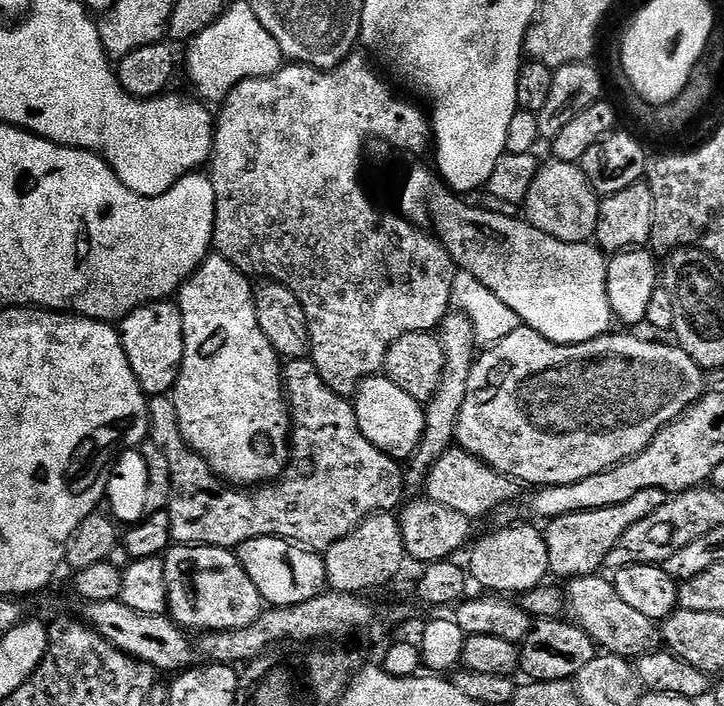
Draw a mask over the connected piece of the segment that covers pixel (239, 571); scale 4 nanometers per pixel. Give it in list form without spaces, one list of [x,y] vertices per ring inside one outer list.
[[[173,546],[168,549],[163,562],[168,612],[171,619],[185,630],[196,631],[196,634],[242,630],[265,611],[266,605],[258,594],[258,586],[250,582],[250,574],[246,574],[240,565],[235,551],[207,546]]]

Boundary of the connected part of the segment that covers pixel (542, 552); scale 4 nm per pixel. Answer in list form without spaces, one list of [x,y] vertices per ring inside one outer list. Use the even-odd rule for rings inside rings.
[[[513,523],[511,526],[500,526],[489,536],[484,536],[480,541],[477,539],[471,545],[472,568],[470,576],[476,580],[484,589],[492,594],[523,594],[541,587],[544,579],[549,579],[548,551],[544,541],[544,533],[538,527],[531,528],[528,524]],[[476,544],[476,545],[475,545]],[[492,591],[492,592],[491,592]]]

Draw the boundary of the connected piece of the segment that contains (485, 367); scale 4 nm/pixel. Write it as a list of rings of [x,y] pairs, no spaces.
[[[521,326],[510,334],[510,338],[502,338],[491,345],[488,352],[477,359],[472,367],[470,382],[466,390],[466,402],[462,402],[462,414],[458,414],[456,423],[456,444],[476,456],[485,464],[491,466],[495,472],[503,476],[511,476],[513,480],[532,486],[551,486],[553,484],[573,484],[582,482],[582,478],[590,478],[599,472],[605,472],[616,464],[638,455],[649,442],[656,437],[664,427],[691,408],[706,391],[706,372],[690,358],[675,343],[655,344],[652,340],[639,340],[636,336],[611,336],[605,334],[594,338],[585,344],[555,344],[532,328]]]

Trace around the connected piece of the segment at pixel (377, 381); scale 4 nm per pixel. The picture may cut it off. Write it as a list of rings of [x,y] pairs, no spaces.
[[[387,375],[370,376],[356,389],[354,407],[362,434],[370,443],[378,446],[378,450],[397,462],[415,457],[416,448],[424,433],[424,408],[414,398],[410,398],[406,390],[394,386]]]

